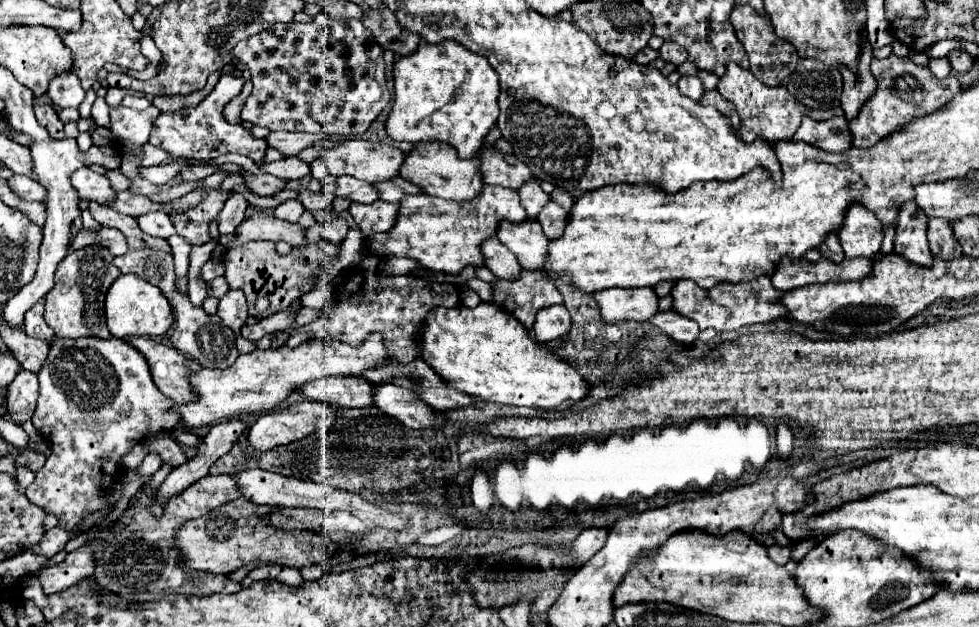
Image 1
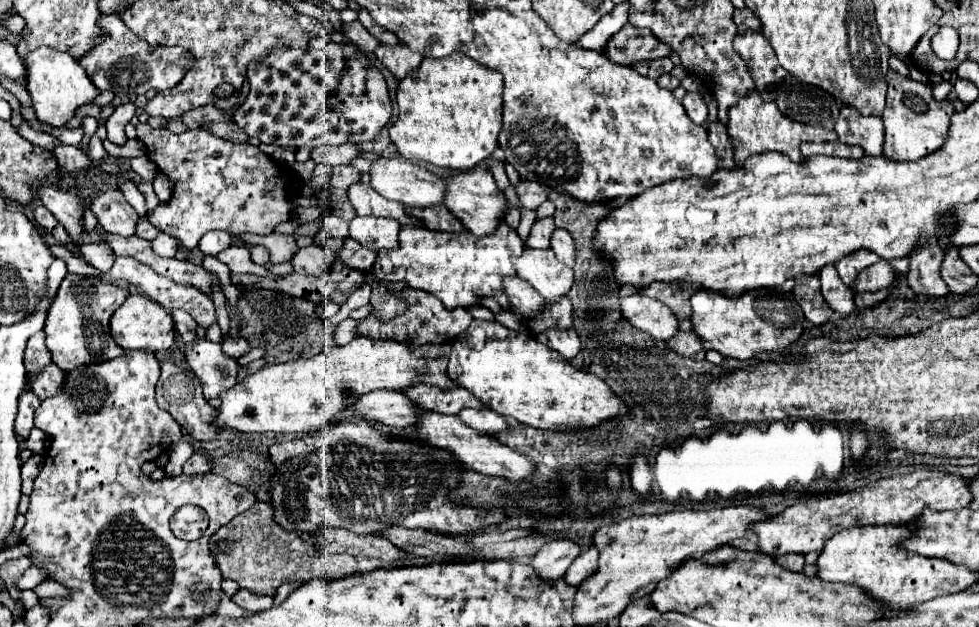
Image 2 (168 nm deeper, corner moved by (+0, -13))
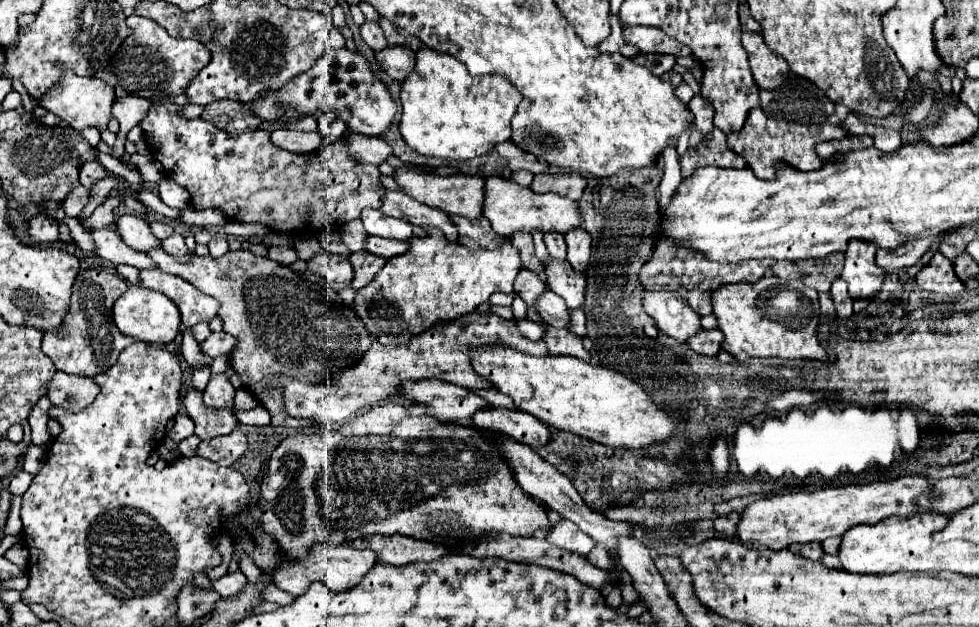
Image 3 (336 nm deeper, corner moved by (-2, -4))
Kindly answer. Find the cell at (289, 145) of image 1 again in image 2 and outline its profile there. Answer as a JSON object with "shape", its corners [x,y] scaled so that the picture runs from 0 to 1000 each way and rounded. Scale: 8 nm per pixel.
{"shape":[[[331,231],[331,234],[323,234],[319,241],[319,257],[321,260],[335,260],[337,266],[341,263],[358,263],[362,260],[362,254],[366,254],[370,244],[370,238],[366,238],[366,231]]]}

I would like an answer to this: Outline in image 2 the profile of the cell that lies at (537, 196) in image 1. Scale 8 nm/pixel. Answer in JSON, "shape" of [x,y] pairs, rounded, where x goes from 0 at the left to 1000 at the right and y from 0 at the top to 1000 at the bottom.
{"shape":[[[566,349],[547,352],[543,359],[541,378],[539,378],[539,394],[543,394],[543,397],[562,397],[562,378],[564,378],[566,365],[568,365]]]}

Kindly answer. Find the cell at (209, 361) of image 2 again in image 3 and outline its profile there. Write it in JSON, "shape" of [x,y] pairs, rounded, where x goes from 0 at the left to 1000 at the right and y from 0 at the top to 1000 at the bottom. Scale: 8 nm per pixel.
{"shape":[[[229,593],[217,596],[208,622],[208,644],[219,648],[219,651],[231,651],[239,641],[239,628],[241,628],[241,619],[235,612]]]}

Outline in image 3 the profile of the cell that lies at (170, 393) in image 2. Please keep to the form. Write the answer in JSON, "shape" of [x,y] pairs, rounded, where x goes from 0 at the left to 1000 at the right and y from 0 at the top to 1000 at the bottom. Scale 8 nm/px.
{"shape":[[[198,616],[190,619],[190,632],[188,632],[186,641],[188,641],[190,660],[200,676],[200,695],[204,702],[231,695],[243,679],[243,670],[241,670],[241,663],[237,657],[227,654],[227,651],[225,654],[210,651],[210,644],[206,638],[206,625],[202,619],[198,619]]]}

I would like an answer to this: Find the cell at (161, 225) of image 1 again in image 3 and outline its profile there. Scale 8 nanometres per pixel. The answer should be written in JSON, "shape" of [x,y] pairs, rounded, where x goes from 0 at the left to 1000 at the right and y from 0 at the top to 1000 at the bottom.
{"shape":[[[178,370],[170,383],[165,383],[165,392],[170,396],[170,402],[176,402],[178,408],[184,408],[184,415],[188,415],[188,408],[192,408],[192,399],[190,399],[190,389],[188,389],[188,376],[182,373],[182,370]]]}

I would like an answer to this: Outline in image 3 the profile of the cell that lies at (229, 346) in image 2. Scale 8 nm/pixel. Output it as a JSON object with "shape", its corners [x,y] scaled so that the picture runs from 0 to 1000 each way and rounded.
{"shape":[[[221,530],[206,549],[206,558],[208,558],[210,568],[221,571],[221,568],[237,561],[239,552],[241,552],[241,542],[237,536],[233,536],[231,530]]]}

